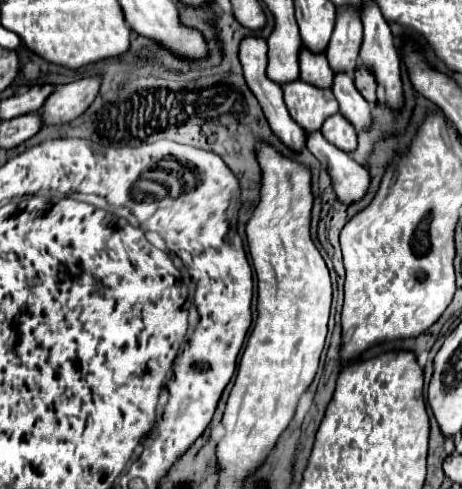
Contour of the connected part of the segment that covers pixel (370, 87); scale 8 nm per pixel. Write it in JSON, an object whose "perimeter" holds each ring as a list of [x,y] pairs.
{"perimeter":[[[358,66],[354,72],[354,80],[356,80],[356,88],[360,90],[360,94],[368,102],[376,102],[376,80],[372,80],[372,72],[368,72],[368,68],[364,66]]]}

